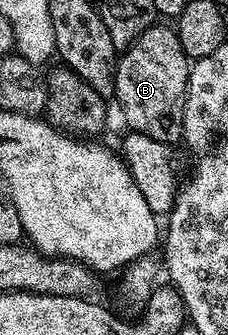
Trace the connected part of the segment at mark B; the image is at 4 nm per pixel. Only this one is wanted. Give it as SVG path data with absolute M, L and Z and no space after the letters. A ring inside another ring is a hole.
M157 23L142 31L139 39L121 52L116 62L114 97L120 100L120 109L128 120L127 128L142 135L150 135L150 139L179 142L184 136L184 97L188 93L189 68L190 59L186 51L182 51L182 43L171 24Z

